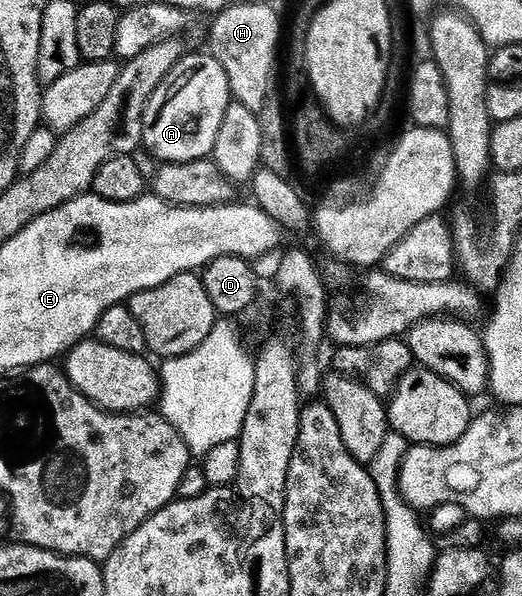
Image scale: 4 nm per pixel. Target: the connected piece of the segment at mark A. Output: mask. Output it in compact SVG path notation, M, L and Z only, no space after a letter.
M186 55L164 77L164 81L152 93L144 109L142 142L155 160L162 163L187 163L213 156L216 133L220 133L220 121L232 102L230 82L214 56Z

